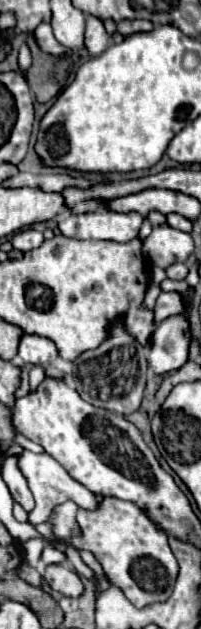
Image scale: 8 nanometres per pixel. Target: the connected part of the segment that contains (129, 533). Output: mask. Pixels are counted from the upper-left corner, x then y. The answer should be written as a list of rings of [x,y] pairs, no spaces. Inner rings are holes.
[[[104,497],[96,511],[78,509],[76,519],[80,523],[82,535],[72,537],[72,545],[92,551],[102,563],[110,583],[120,587],[138,609],[156,601],[166,601],[170,597],[178,575],[178,561],[168,545],[166,533],[156,529],[156,525],[136,503]]]

